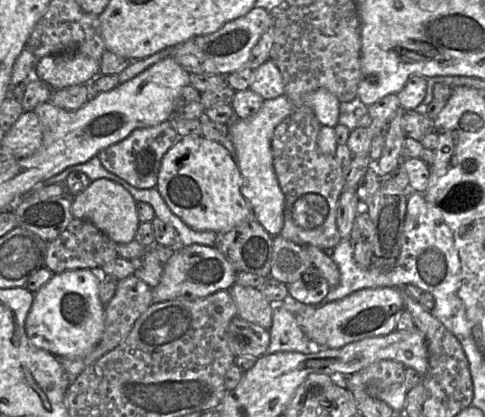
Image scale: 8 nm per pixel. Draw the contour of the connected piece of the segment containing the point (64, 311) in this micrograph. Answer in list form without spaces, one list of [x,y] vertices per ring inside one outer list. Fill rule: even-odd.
[[[78,269],[54,274],[39,292],[34,293],[34,302],[27,315],[25,329],[30,341],[39,349],[55,357],[81,357],[91,352],[104,332],[105,306],[99,298],[101,277],[89,269]]]

